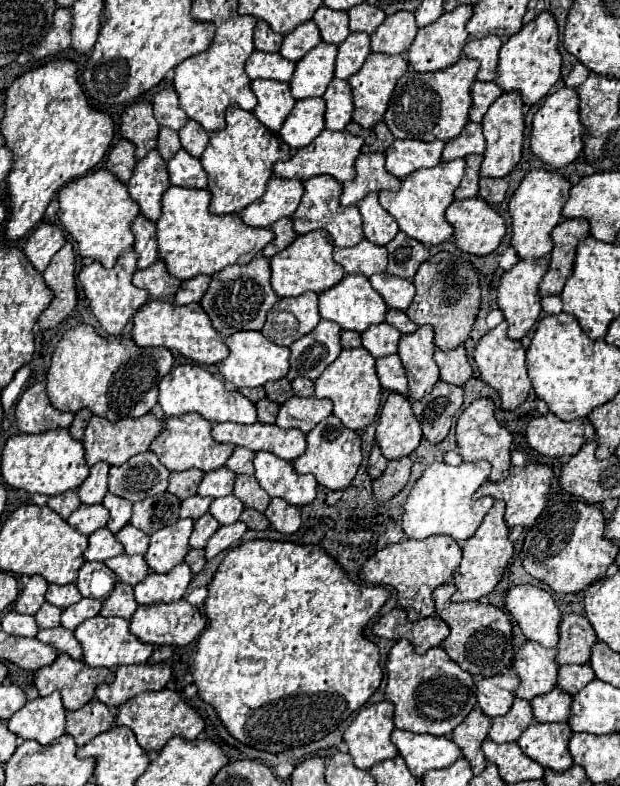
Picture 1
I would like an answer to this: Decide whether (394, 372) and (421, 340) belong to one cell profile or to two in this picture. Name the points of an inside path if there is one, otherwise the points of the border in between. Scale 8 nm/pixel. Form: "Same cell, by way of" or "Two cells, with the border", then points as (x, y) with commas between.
Two cells, with the border (397, 353), (398, 357), (401, 359), (403, 368), (405, 368), (406, 377), (408, 380), (408, 391), (406, 391), (406, 395)

